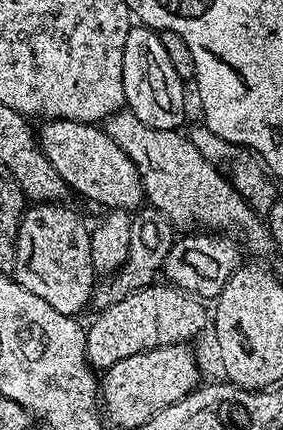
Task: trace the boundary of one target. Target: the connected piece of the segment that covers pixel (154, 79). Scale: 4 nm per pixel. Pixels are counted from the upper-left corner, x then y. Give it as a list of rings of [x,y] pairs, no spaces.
[[[133,25],[129,29],[122,61],[122,85],[127,110],[132,111],[138,121],[147,127],[167,131],[175,131],[181,126],[186,83],[174,73],[174,65],[170,65],[170,57],[166,49],[162,49],[160,36],[153,28]]]

